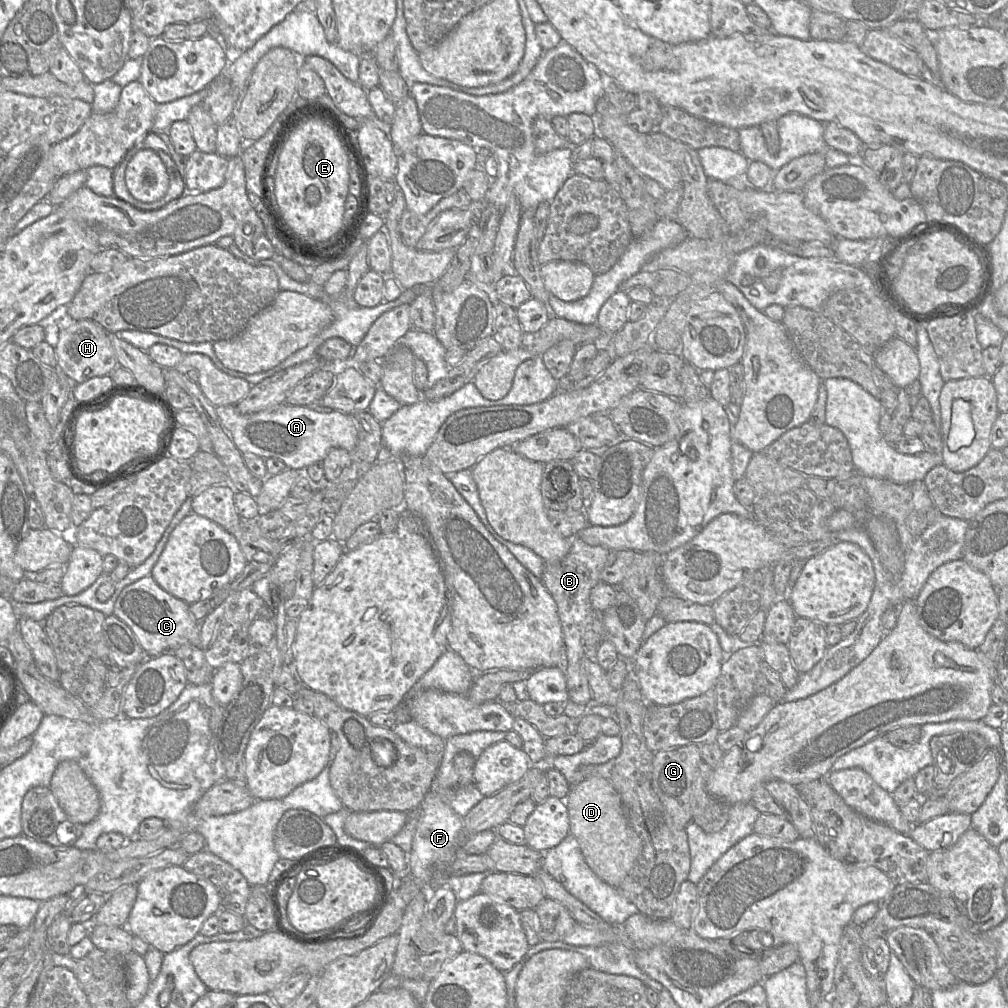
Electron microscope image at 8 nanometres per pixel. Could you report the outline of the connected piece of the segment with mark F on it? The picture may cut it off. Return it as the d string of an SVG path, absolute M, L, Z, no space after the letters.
M475 731L455 735L445 741L445 750L435 775L433 789L427 793L418 811L418 825L412 843L412 850L408 854L409 873L421 883L424 889L447 886L453 890L457 901L465 901L481 891L482 882L488 873L478 872L445 877L445 869L459 855L486 853L499 836L496 830L484 830L474 834L466 841L461 841L463 817L453 811L447 803L447 796L449 792L458 787L458 775L454 767L455 755L467 751L477 759L487 747L505 740L505 734L506 732L502 731Z

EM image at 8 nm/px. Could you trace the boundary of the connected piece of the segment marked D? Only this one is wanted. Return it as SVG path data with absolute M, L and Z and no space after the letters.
M592 776L572 785L565 802L569 832L578 841L586 863L601 880L618 887L634 867L642 850L640 838L627 823L619 794L609 781Z

